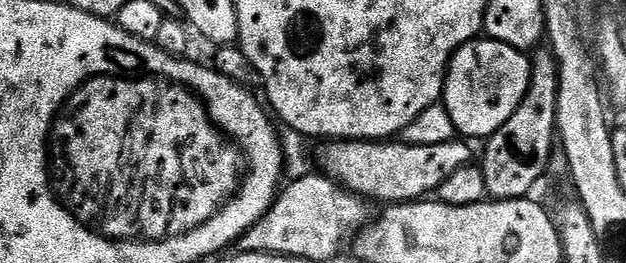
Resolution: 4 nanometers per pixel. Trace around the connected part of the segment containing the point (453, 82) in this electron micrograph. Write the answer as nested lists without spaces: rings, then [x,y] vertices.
[[[491,39],[467,41],[448,64],[442,98],[457,134],[464,139],[487,139],[497,133],[522,103],[531,74],[532,62],[521,50]]]

